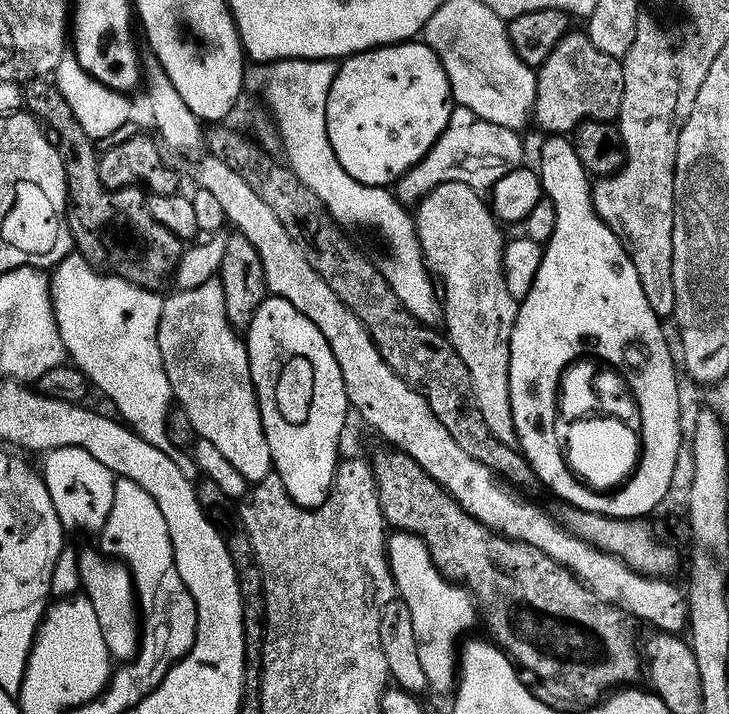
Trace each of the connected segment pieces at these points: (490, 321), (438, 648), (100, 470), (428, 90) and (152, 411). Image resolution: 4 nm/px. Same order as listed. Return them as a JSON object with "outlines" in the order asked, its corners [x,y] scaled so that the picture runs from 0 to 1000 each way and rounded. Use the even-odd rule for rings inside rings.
{"outlines":[[[[609,254],[591,259],[568,297],[568,324],[576,342],[576,354],[587,371],[588,382],[606,405],[606,459],[623,485],[628,501],[645,518],[645,535],[650,546],[650,563],[667,591],[667,602],[683,619],[708,622],[705,583],[700,569],[700,473],[708,450],[711,423],[700,412],[691,394],[690,356],[694,331],[686,326],[687,310],[675,301],[654,265],[628,254]]],[[[539,744],[531,752],[532,791],[538,800],[539,815],[553,850],[562,854],[572,892],[587,895],[588,908],[573,912],[573,927],[584,938],[587,964],[591,968],[609,969],[621,962],[623,930],[609,924],[609,912],[615,908],[613,891],[626,885],[636,874],[636,863],[626,852],[649,850],[650,842],[632,819],[613,812],[595,793],[580,756],[565,745]],[[576,852],[598,852],[583,863],[576,863]]],[[[93,623],[73,627],[59,637],[55,662],[69,688],[75,717],[91,742],[132,742],[139,744],[155,707],[156,686],[151,683],[154,660],[122,632],[111,626]]],[[[550,59],[547,62],[528,62],[502,73],[491,73],[486,78],[476,80],[465,91],[465,101],[457,112],[453,144],[447,148],[446,168],[450,172],[450,188],[453,204],[462,218],[464,227],[471,238],[480,244],[491,255],[508,261],[532,261],[547,254],[554,241],[560,241],[583,216],[591,209],[593,200],[609,185],[610,176],[620,158],[617,150],[619,122],[615,118],[615,105],[606,92],[606,87],[598,80],[598,71],[590,63],[580,59]]],[[[95,356],[75,373],[69,402],[71,433],[92,503],[121,528],[130,548],[133,543],[159,570],[158,581],[180,604],[206,619],[206,625],[229,633],[233,647],[250,658],[252,668],[267,674],[269,648],[257,632],[235,627],[230,612],[230,570],[237,570],[239,559],[214,478],[224,419],[213,408],[128,375],[108,356]]]]}

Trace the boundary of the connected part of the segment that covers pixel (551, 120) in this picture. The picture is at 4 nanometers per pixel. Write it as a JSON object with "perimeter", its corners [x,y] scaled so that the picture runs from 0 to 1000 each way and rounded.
{"perimeter":[[[781,43],[760,64],[754,81],[742,90],[735,108],[733,168],[752,188],[779,188],[804,168],[840,171],[853,148],[853,88],[846,80],[826,76],[800,43]]]}

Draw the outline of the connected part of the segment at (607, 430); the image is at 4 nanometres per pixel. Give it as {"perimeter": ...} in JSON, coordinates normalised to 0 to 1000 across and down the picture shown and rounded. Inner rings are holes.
{"perimeter":[[[801,591],[790,594],[779,605],[779,636],[787,653],[801,664],[804,689],[818,683],[818,689],[845,689],[850,692],[872,667],[883,644],[886,630],[886,591]]]}

